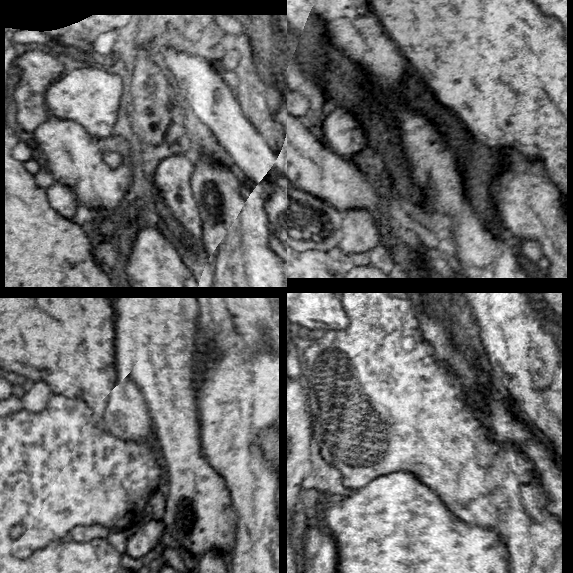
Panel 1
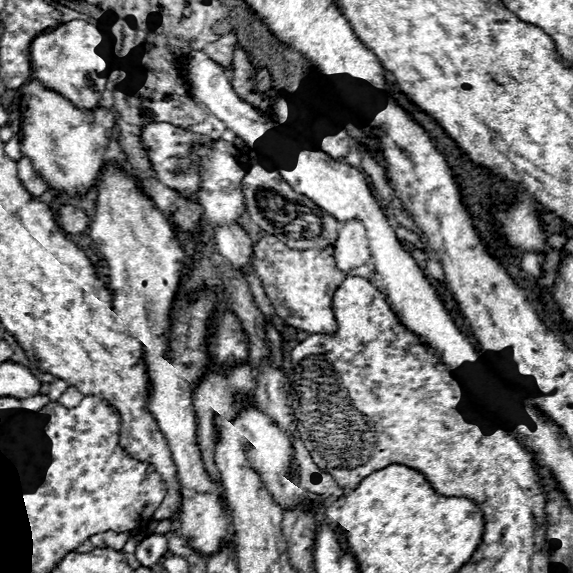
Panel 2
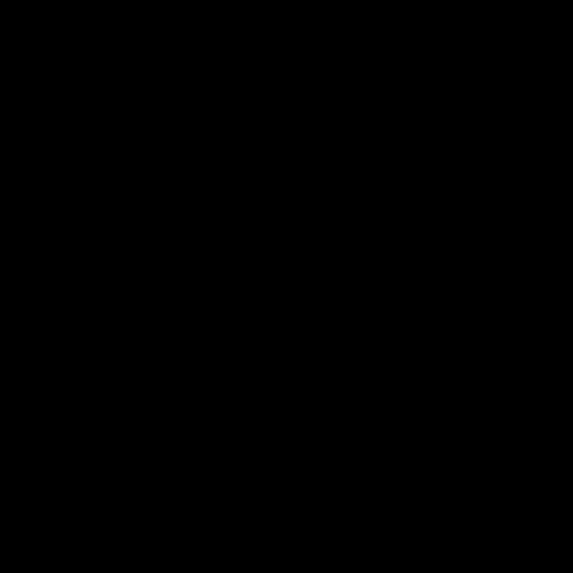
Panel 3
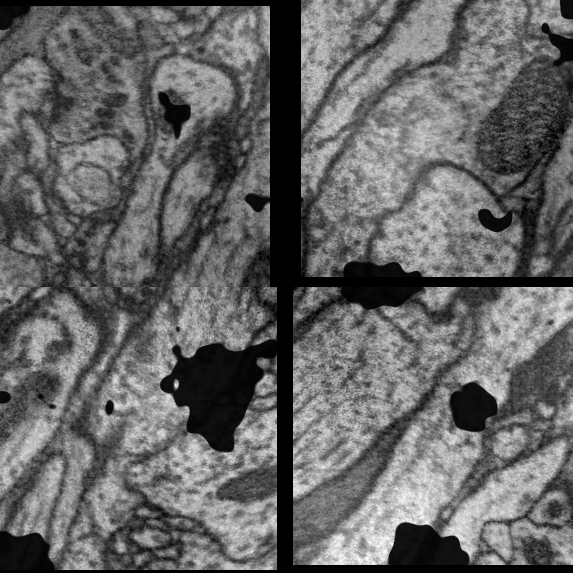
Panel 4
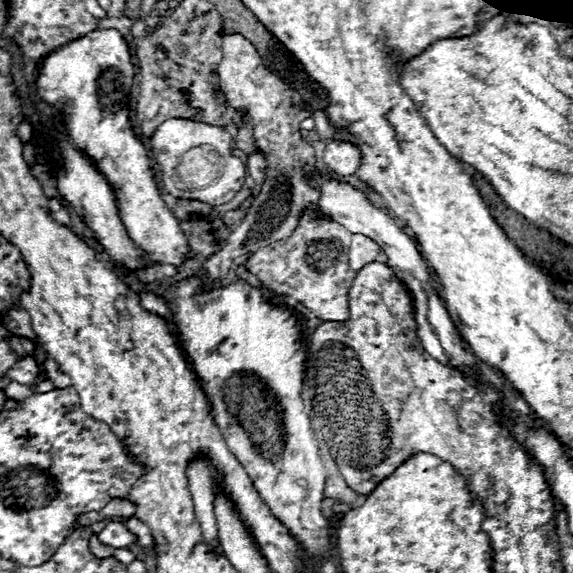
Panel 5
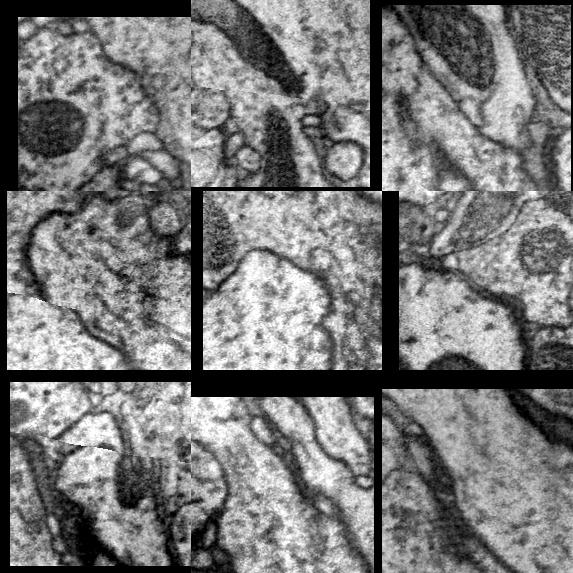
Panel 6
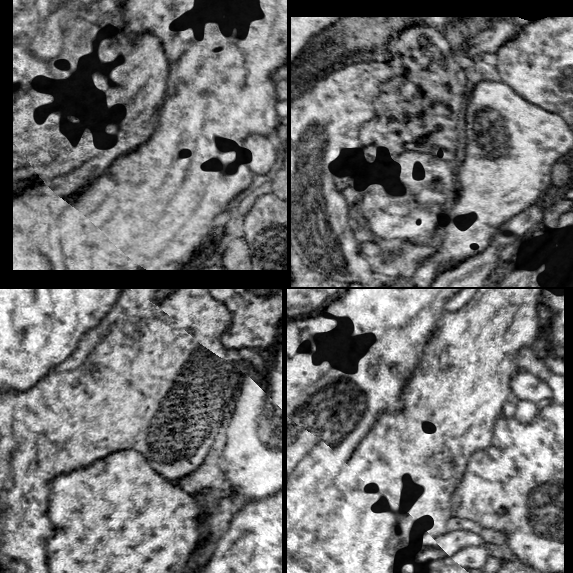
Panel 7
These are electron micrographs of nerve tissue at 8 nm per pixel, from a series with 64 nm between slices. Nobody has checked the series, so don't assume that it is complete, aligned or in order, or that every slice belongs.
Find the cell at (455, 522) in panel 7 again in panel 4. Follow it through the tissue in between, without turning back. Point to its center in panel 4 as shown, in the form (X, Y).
(144, 511)

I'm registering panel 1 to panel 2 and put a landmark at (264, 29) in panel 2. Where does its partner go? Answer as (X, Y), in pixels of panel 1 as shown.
(275, 53)

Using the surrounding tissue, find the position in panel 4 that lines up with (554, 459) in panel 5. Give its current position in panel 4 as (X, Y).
(310, 155)

